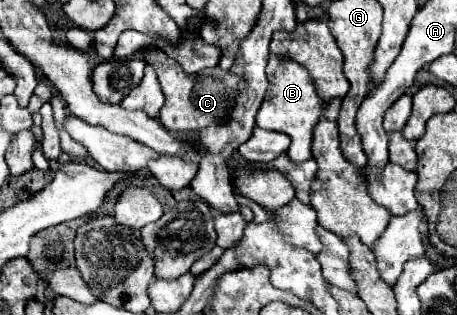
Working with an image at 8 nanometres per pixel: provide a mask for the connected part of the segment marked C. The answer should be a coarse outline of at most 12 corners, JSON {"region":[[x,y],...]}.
{"region":[[150,50],[164,92],[160,124],[200,132],[228,122],[238,76],[219,66],[186,74]]}

